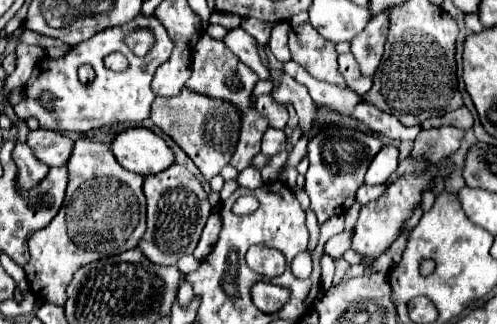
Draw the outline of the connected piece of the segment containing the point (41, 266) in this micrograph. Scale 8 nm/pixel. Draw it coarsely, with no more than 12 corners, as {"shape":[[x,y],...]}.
{"shape":[[77,140],[65,202],[29,238],[39,300],[65,304],[79,266],[135,248],[143,178]]}

